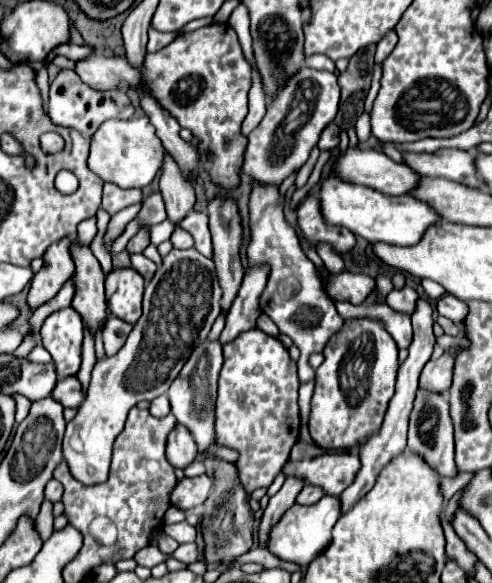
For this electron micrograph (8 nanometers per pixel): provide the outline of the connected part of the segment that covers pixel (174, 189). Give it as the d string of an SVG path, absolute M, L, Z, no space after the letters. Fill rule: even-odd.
M168 156L168 160L164 160L164 168L160 174L160 192L166 202L168 220L172 224L182 222L182 218L194 208L194 202L196 202L194 188L188 182L184 182L172 156Z

